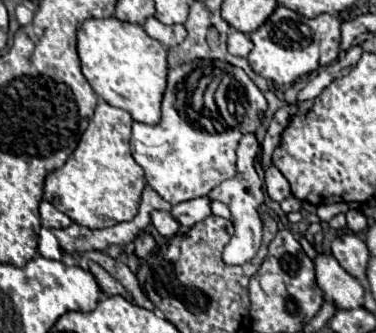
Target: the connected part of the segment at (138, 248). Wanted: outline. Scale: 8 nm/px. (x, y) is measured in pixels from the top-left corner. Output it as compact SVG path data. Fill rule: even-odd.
M143 233L135 239L135 255L137 257L147 257L155 247L155 239L151 233Z

